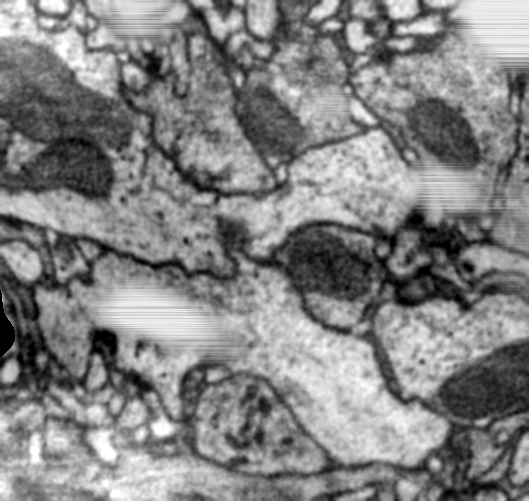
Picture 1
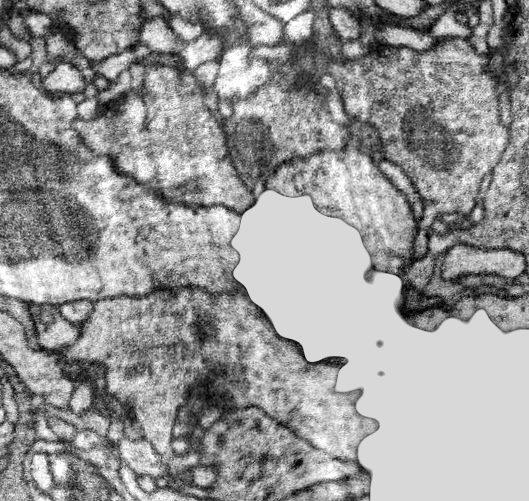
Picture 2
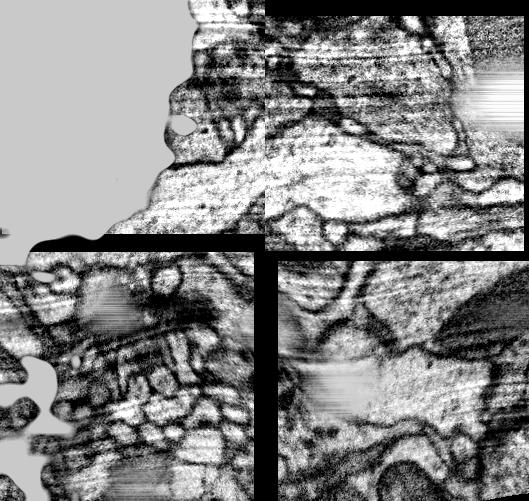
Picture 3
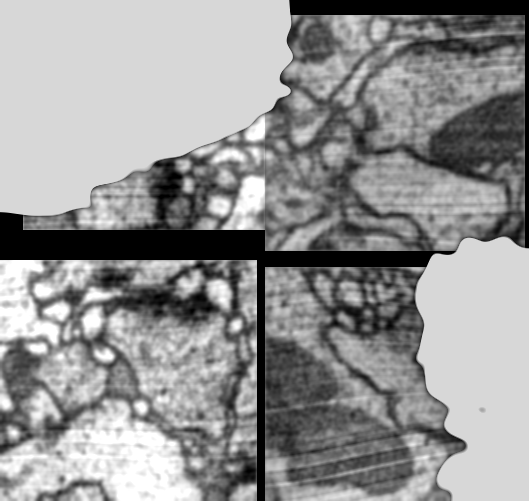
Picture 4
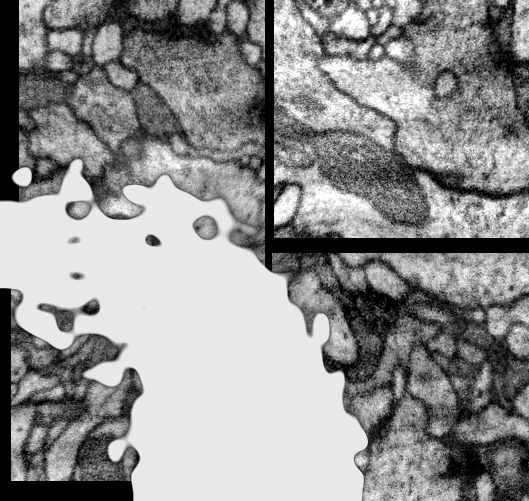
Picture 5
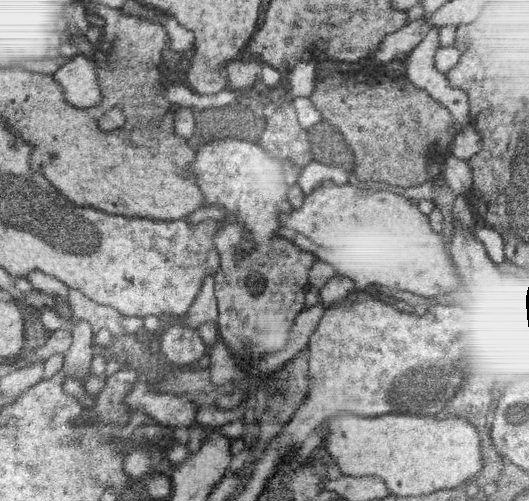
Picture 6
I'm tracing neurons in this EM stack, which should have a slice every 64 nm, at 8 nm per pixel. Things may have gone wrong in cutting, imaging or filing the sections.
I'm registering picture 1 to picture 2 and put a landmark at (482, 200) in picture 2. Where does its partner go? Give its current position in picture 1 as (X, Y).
(498, 198)

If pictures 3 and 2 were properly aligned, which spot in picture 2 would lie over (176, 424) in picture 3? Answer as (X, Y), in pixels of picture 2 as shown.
(151, 476)

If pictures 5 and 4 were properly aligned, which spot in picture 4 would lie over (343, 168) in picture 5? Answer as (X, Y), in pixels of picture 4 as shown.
(328, 456)

